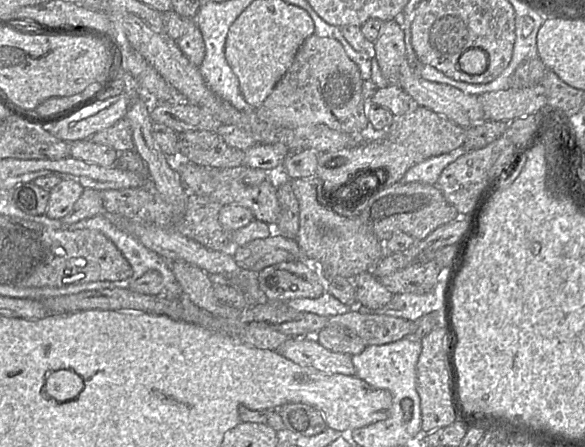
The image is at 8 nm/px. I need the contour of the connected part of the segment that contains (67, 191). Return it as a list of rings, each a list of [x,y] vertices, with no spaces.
[[[61,179],[49,192],[50,197],[45,214],[51,219],[63,218],[72,210],[84,189],[73,180]]]

